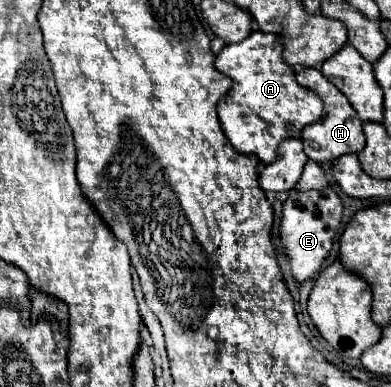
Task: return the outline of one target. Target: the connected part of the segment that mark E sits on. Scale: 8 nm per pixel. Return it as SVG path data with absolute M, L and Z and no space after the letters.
M326 186L324 190L310 190L310 192L290 190L282 210L280 244L284 246L284 254L288 258L292 276L298 284L304 284L306 280L318 274L324 258L332 248L332 240L340 226L340 218L342 218L342 202L330 186Z

